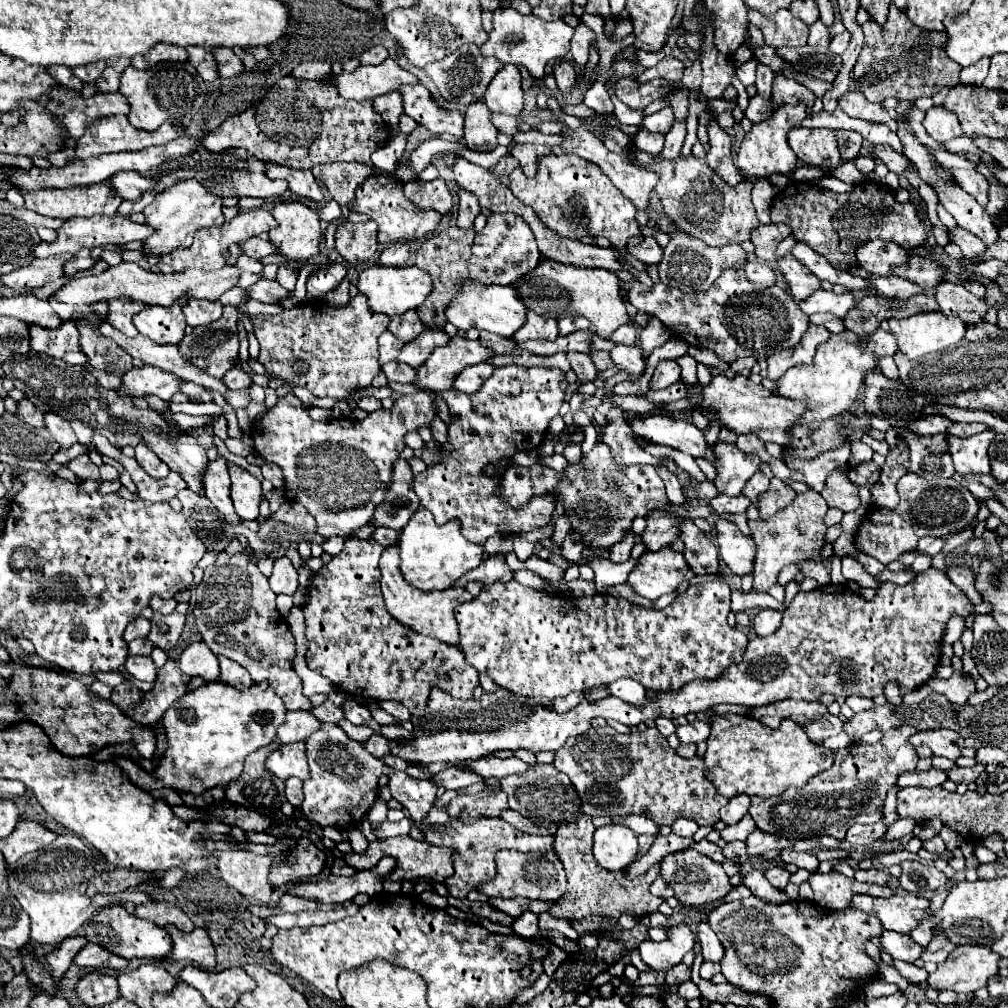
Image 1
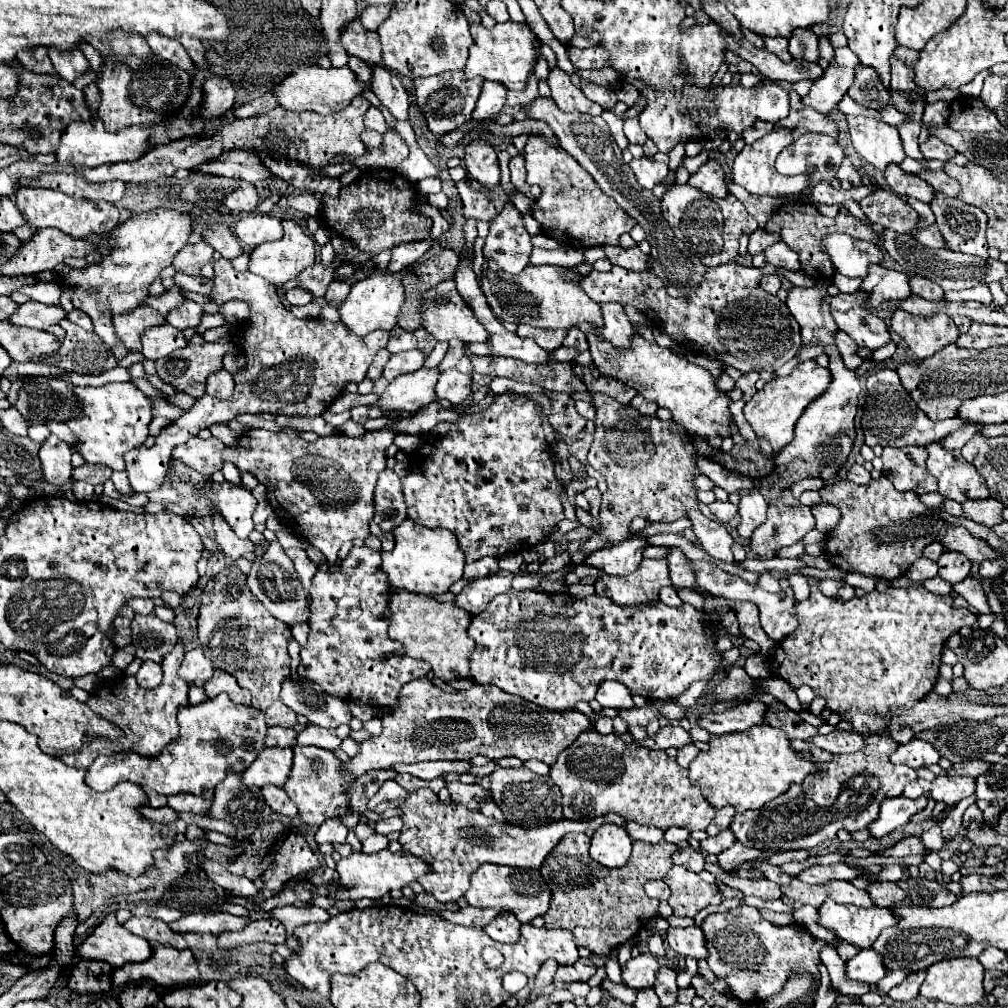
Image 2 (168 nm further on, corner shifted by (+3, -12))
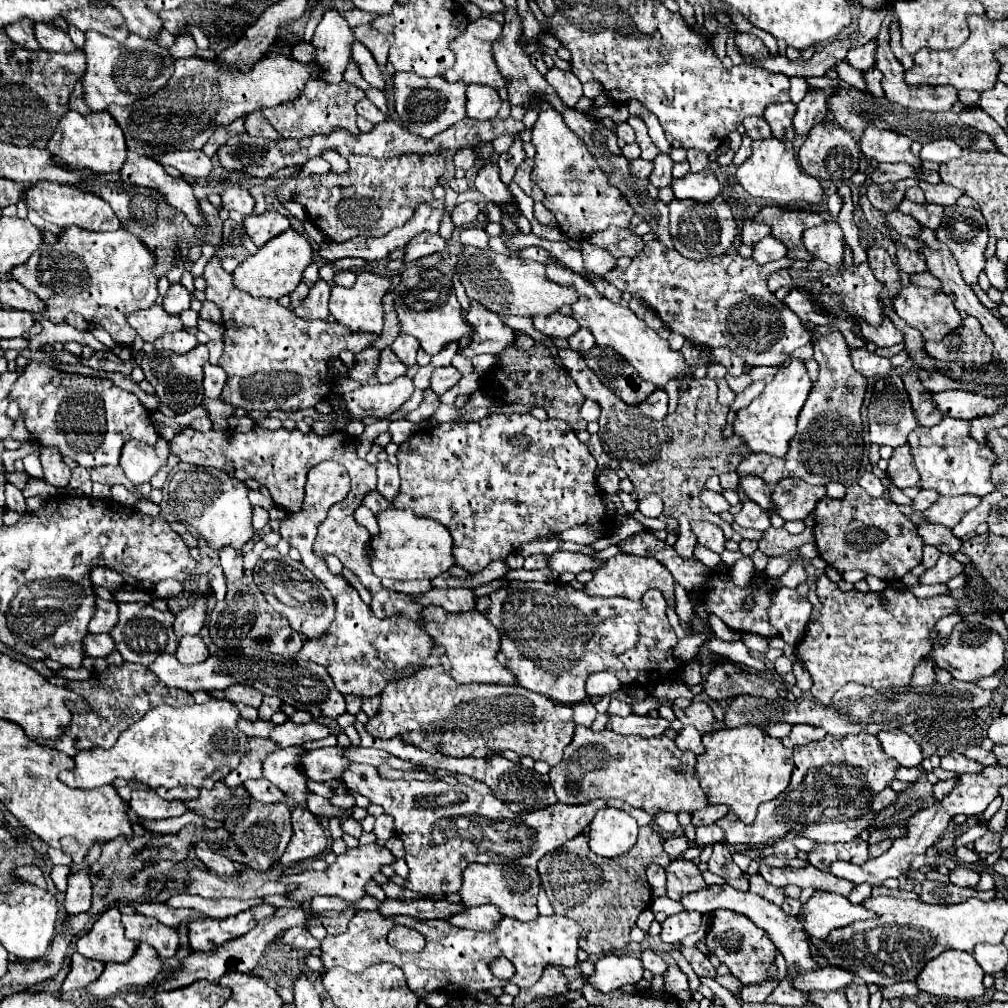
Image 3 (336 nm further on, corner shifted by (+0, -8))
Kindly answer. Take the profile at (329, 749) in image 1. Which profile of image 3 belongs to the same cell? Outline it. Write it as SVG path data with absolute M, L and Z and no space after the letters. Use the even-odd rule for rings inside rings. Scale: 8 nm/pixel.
M302 745L278 749L276 753L264 759L264 777L282 789L288 797L292 797L298 805L306 807L308 795L308 777L300 771L300 759L304 757L306 749Z

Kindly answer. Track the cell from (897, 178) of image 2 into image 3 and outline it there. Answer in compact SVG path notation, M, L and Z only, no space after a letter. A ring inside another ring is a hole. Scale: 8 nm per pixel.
M920 181L920 187L926 195L928 203L936 203L936 205L954 205L958 197L962 197L962 191L958 191L956 187L950 187L946 183L940 185L930 185L926 181Z

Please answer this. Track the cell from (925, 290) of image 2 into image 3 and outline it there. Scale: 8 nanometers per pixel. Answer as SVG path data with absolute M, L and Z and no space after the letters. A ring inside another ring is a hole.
M898 247L896 255L898 255L898 267L900 267L902 273L906 273L906 275L926 273L926 263L918 253L914 253L914 251L906 249L906 247Z

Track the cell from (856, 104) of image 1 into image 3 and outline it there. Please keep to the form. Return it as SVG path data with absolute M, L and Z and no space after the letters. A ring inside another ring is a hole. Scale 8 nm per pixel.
M866 127L860 139L860 149L868 159L876 163L908 163L912 167L920 167L922 161L910 153L910 143L912 141L900 133Z

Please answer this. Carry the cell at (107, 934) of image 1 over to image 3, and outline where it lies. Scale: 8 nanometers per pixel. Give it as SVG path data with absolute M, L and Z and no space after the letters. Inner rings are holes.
M118 907L108 909L92 925L92 929L76 941L76 949L80 955L98 959L102 963L124 963L136 953L136 947L138 943L132 943L132 939L124 935Z

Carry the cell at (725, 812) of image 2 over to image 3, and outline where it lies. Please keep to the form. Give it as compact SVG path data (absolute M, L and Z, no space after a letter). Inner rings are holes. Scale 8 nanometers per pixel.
M708 805L692 815L692 821L696 827L700 825L714 825L718 819L722 819L728 813L728 807L724 805Z

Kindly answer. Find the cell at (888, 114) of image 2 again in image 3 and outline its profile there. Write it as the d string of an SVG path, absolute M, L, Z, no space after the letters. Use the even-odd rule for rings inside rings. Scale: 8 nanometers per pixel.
M840 87L838 93L830 99L830 111L834 113L834 121L844 127L848 133L852 133L856 139L864 133L864 129L868 125L874 125L878 129L892 129L900 135L906 135L914 141L920 141L920 143L928 143L928 141L934 141L934 139L940 139L940 137L952 137L962 149L968 149L968 151L998 151L996 143L992 143L992 137L984 131L972 131L970 127L964 127L958 119L956 113L952 111L946 111L946 113L928 113L928 111L910 111L906 107L900 107L900 105L894 105L894 103L888 103L888 99L876 99L872 95L864 95L862 91L858 89L846 89L846 87Z

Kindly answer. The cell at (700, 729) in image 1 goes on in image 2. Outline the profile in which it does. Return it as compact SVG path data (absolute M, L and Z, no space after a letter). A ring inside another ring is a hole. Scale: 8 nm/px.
M665 725L653 737L647 735L643 741L633 741L633 743L639 747L649 747L649 749L669 749L669 747L679 749L679 747L691 743L691 737L679 725Z

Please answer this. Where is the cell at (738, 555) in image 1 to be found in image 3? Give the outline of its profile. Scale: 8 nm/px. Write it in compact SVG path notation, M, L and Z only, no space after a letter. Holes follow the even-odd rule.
M704 521L704 525L696 525L696 529L692 529L694 535L698 537L698 543L708 547L714 553L722 553L724 551L724 543L726 537L722 533L722 529L710 521Z

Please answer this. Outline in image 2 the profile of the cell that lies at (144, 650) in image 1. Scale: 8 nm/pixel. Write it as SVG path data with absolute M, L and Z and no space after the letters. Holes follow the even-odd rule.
M121 647L121 649L115 649L115 653L113 653L113 665L117 667L117 669L125 669L129 663L133 661L133 647Z

